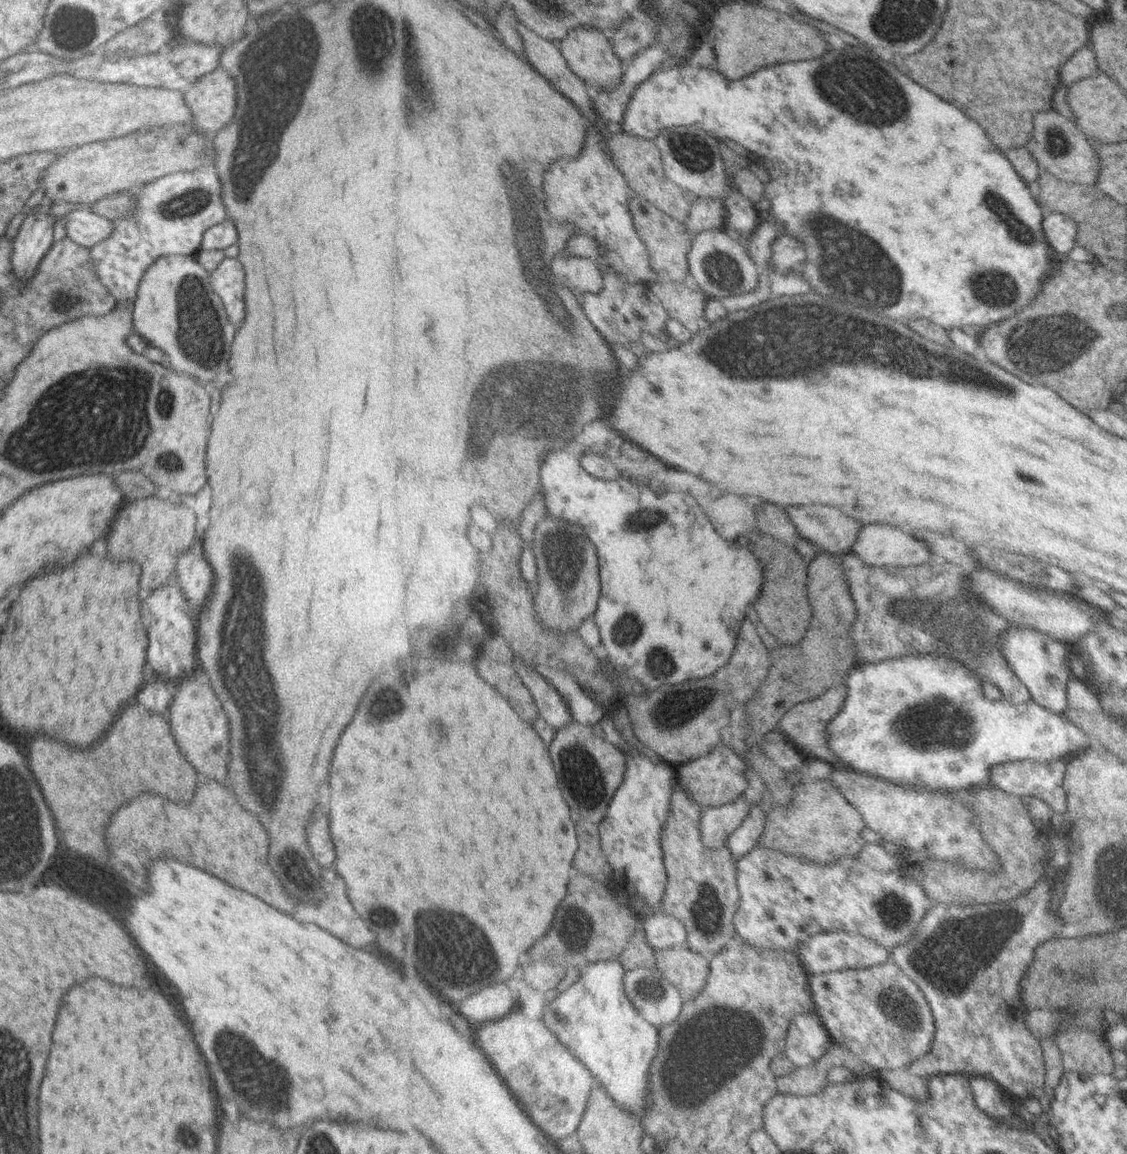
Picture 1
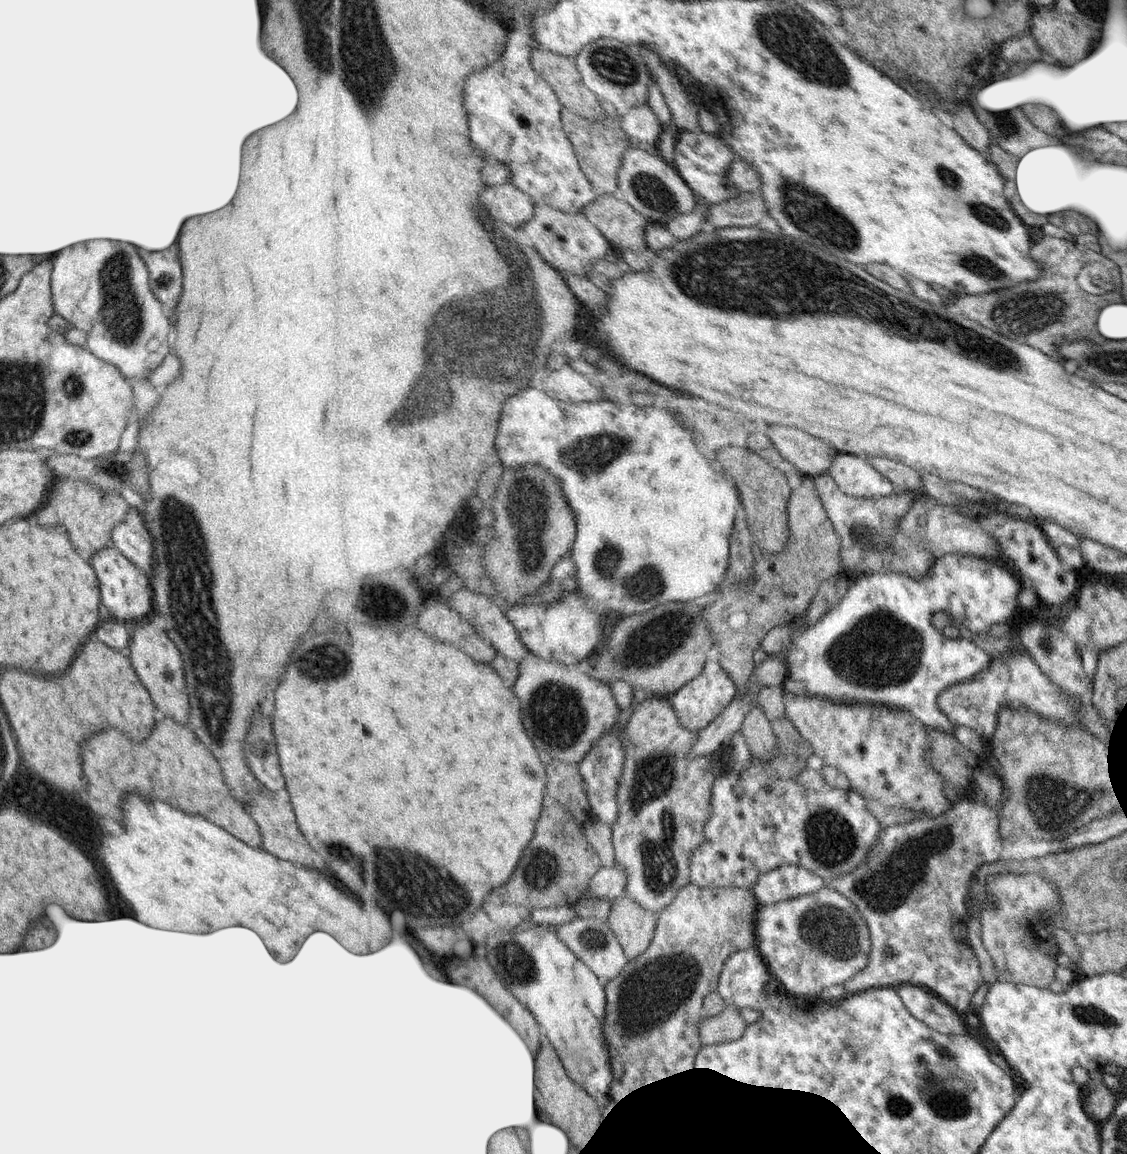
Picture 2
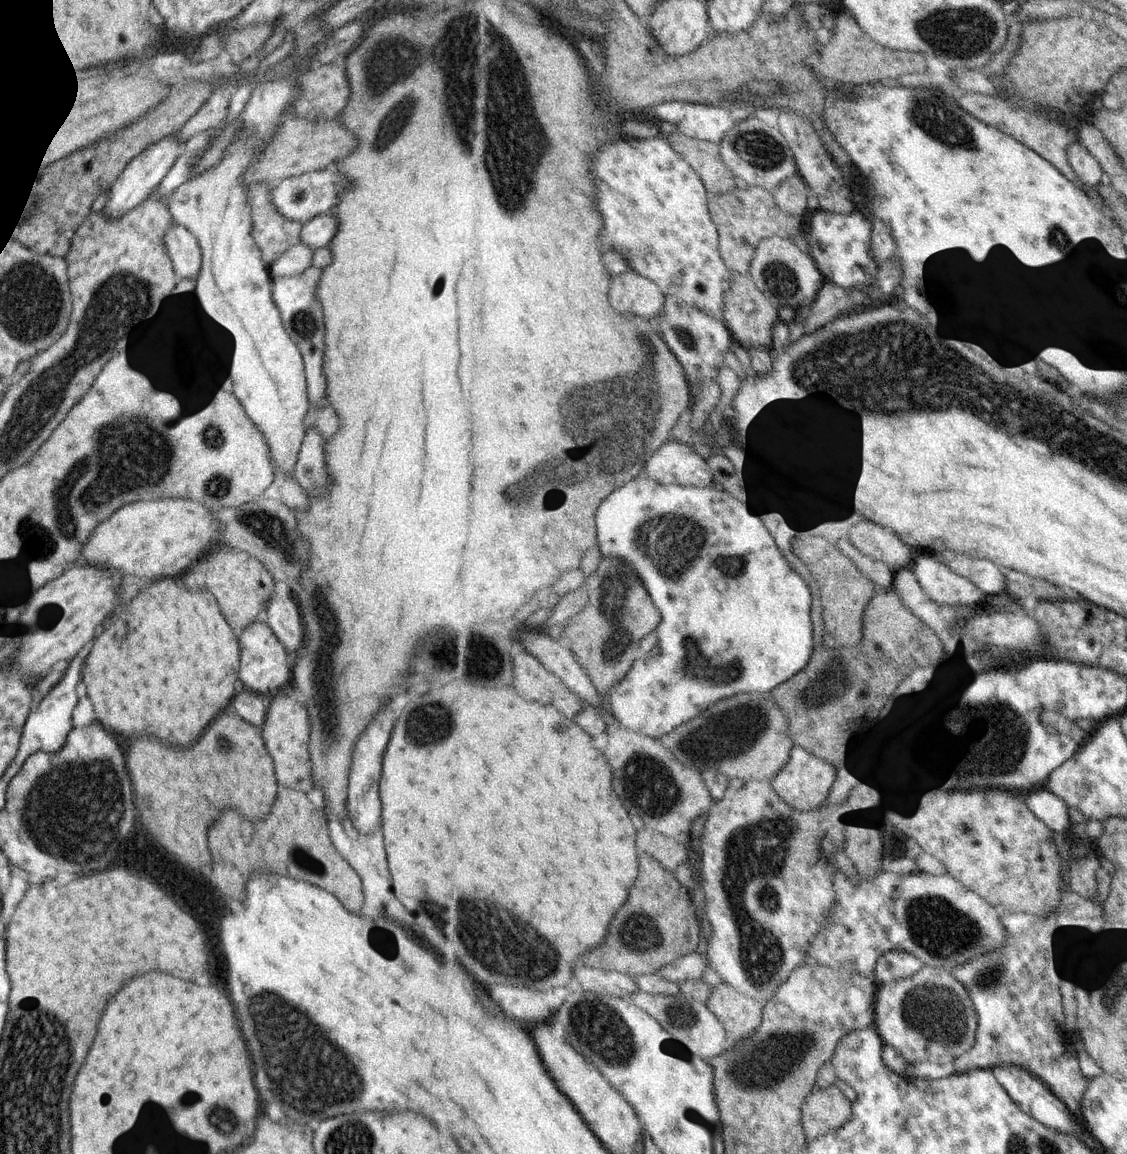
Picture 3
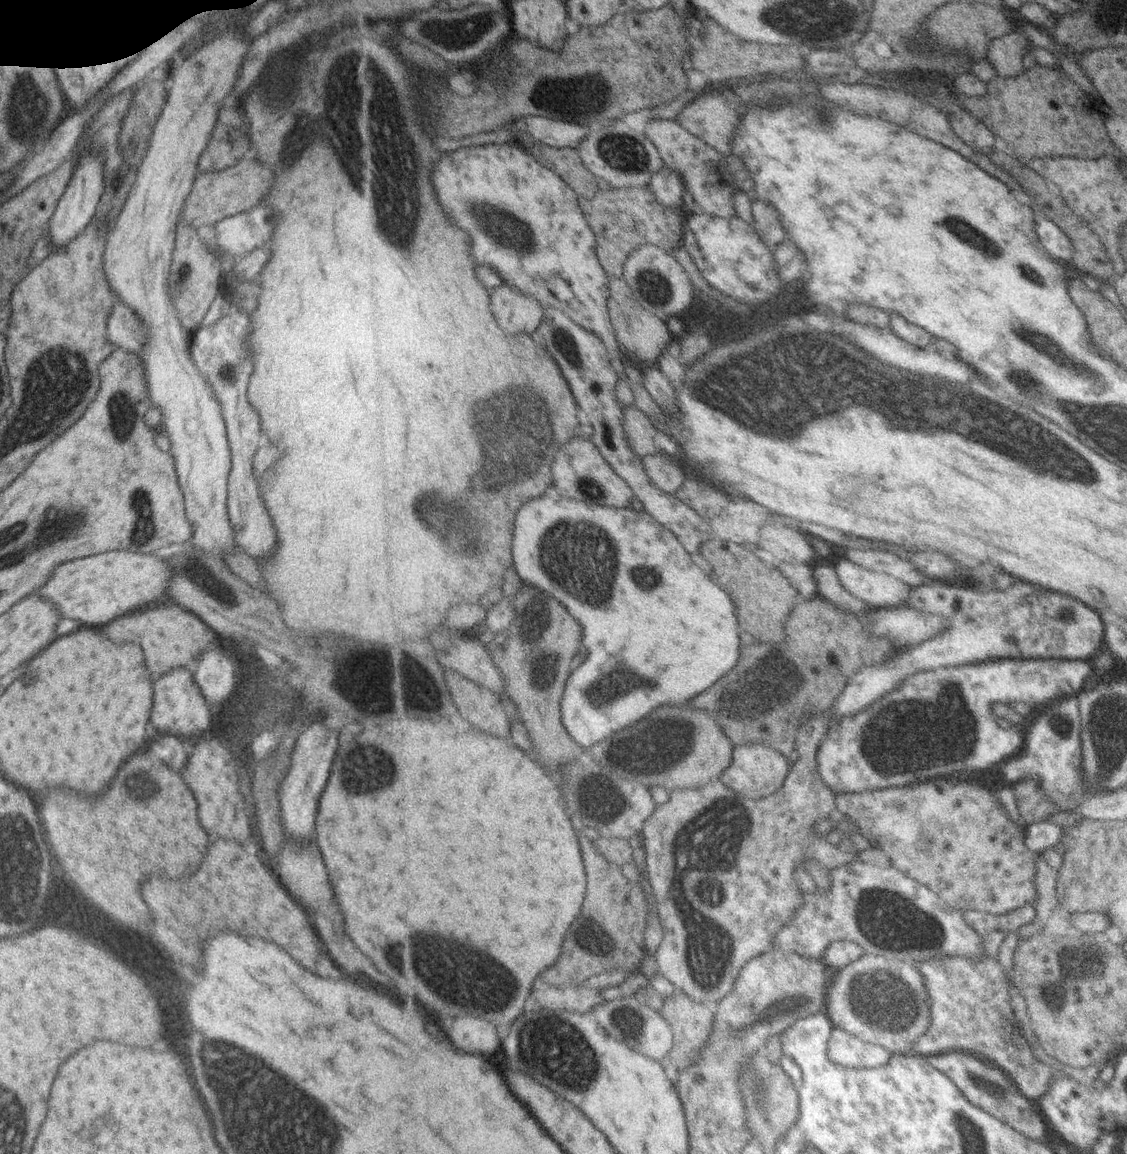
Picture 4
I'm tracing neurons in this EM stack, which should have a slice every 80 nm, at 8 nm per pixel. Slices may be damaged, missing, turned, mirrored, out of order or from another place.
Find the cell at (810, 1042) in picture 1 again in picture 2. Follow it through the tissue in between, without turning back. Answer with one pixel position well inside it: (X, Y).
(907, 1106)

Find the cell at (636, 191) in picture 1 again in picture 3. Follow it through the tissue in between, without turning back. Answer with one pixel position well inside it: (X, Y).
(703, 156)

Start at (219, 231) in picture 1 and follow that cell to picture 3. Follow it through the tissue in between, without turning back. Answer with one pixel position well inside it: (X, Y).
(316, 233)

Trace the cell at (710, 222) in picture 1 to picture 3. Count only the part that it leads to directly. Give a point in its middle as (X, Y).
(792, 196)

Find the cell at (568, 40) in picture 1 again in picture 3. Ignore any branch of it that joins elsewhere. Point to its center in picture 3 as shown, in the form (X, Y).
(681, 24)

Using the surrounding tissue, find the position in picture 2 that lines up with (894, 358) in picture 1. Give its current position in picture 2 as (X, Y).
(871, 307)

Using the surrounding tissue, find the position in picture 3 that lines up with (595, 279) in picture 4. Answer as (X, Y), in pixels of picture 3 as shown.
(713, 270)

